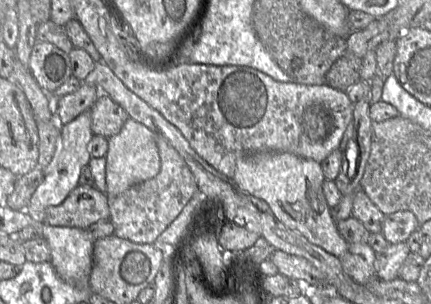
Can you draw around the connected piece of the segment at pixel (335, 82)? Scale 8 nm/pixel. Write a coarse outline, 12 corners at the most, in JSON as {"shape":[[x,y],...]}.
{"shape":[[346,51],[325,84],[346,92],[361,79],[362,58]]}

